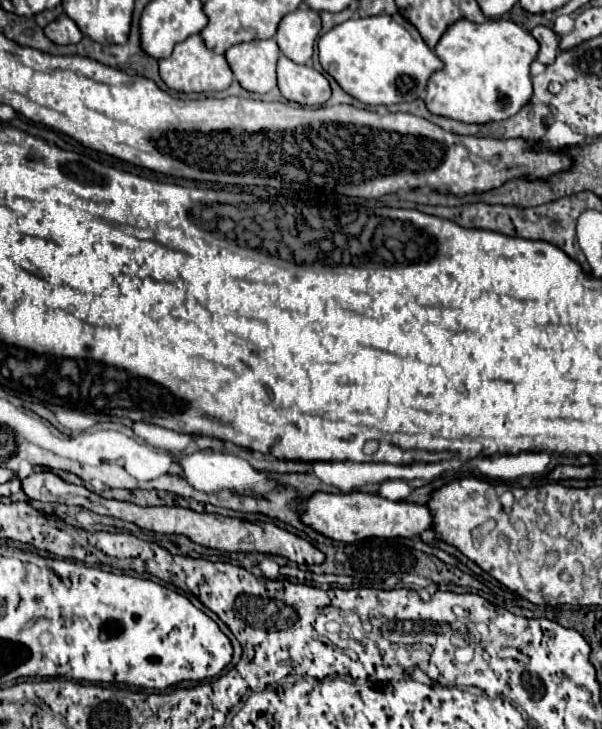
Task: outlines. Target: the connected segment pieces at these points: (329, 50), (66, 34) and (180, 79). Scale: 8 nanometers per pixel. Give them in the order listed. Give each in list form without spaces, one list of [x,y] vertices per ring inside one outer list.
[[[390,15],[348,19],[318,39],[322,69],[364,105],[396,105],[424,97],[430,75],[444,63],[428,49],[414,26],[406,27]]]
[[[60,13],[50,25],[46,25],[44,33],[56,45],[70,45],[70,43],[78,43],[82,39],[78,25],[64,13]]]
[[[192,35],[186,37],[184,41],[180,41],[172,55],[160,61],[160,77],[162,81],[180,93],[208,93],[208,91],[224,91],[230,87],[230,83],[234,81],[234,75],[228,67],[228,61],[224,55],[216,55],[214,51],[206,49],[204,41],[200,35]]]

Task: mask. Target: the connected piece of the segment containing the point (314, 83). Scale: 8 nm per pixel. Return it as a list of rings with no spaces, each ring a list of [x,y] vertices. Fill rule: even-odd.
[[[280,55],[278,59],[278,89],[284,99],[300,103],[300,105],[310,105],[310,107],[320,107],[330,99],[330,85],[322,73],[318,73],[310,65],[298,65],[284,55]]]

